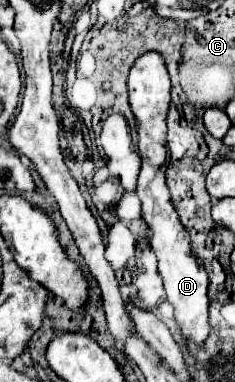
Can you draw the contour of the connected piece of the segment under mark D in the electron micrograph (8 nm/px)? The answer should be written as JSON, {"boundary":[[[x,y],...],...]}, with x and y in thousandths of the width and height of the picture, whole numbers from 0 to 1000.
{"boundary":[[[630,134],[596,144],[545,202],[545,238],[553,238],[553,280],[579,301],[579,317],[596,327],[596,369],[587,395],[604,406],[604,442],[587,463],[579,510],[604,526],[604,563],[613,579],[655,605],[655,620],[638,631],[647,657],[672,673],[672,709],[698,730],[706,783],[740,804],[740,835],[766,856],[766,877],[791,898],[826,898],[834,914],[860,914],[868,893],[894,877],[894,846],[885,846],[885,720],[868,699],[843,694],[834,673],[809,652],[809,620],[791,599],[774,594],[749,552],[723,531],[723,505],[698,469],[706,442],[706,296],[723,275],[723,202],[706,181],[698,144],[672,134]]]}

